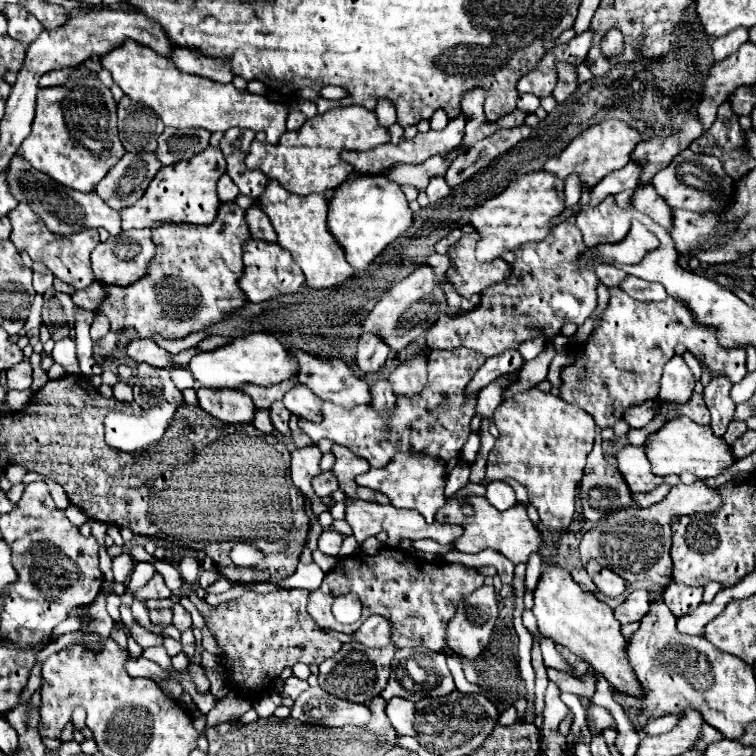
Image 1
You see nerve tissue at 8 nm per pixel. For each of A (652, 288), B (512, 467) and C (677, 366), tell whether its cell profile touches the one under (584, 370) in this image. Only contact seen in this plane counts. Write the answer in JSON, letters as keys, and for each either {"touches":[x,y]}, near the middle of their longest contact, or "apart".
{"A":{"touches":[640,299]},"B":{"touches":[579,407]},"C":{"touches":[661,376]}}

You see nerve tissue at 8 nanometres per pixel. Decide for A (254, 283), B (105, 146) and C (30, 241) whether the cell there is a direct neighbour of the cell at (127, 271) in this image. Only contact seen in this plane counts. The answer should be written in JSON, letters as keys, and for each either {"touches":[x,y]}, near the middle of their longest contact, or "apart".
{"A":"apart","B":"apart","C":{"touches":[90,261]}}

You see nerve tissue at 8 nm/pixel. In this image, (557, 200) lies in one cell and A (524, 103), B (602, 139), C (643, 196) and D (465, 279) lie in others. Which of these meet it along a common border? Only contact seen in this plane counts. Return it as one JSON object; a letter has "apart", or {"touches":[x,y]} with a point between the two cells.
{"A":"apart","B":{"touches":[553,174]},"C":"apart","D":{"touches":[476,247]}}

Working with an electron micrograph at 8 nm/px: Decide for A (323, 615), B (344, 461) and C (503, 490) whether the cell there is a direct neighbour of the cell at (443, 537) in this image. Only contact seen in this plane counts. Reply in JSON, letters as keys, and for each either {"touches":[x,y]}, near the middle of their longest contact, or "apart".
{"A":{"touches":[391,548]},"B":{"touches":[367,500]},"C":"apart"}

